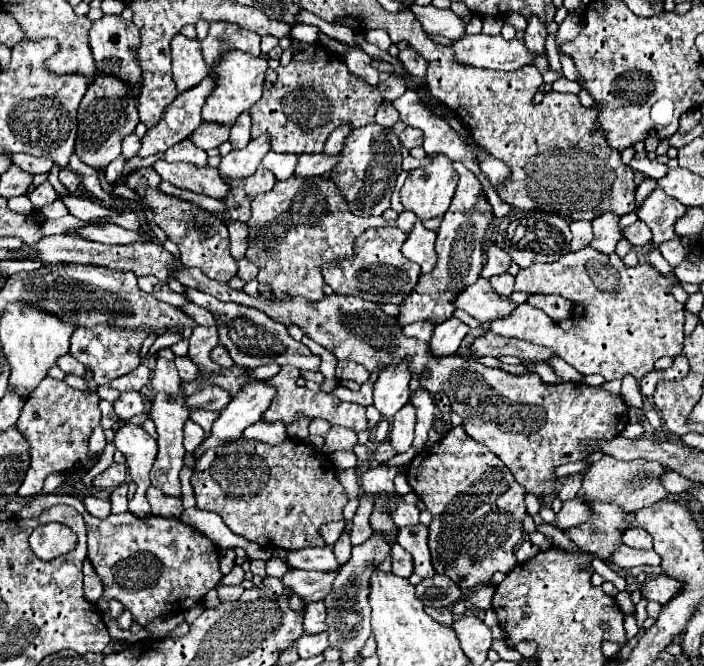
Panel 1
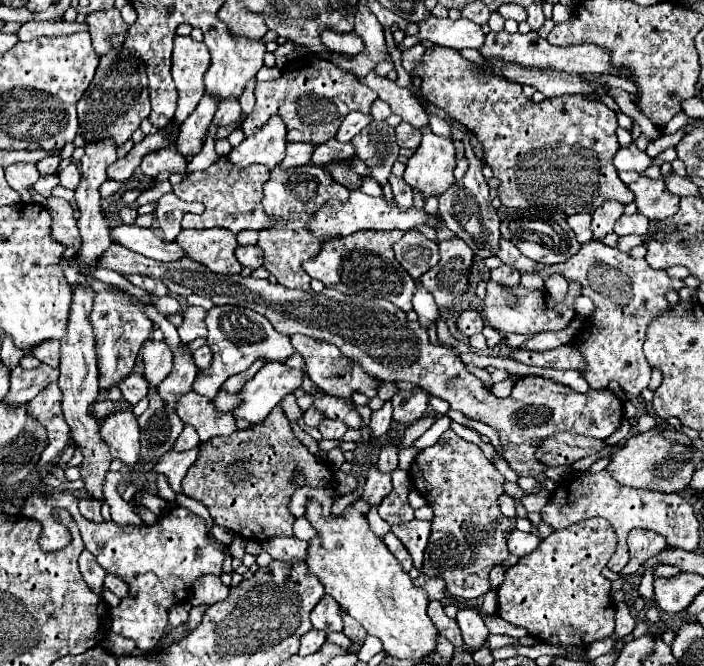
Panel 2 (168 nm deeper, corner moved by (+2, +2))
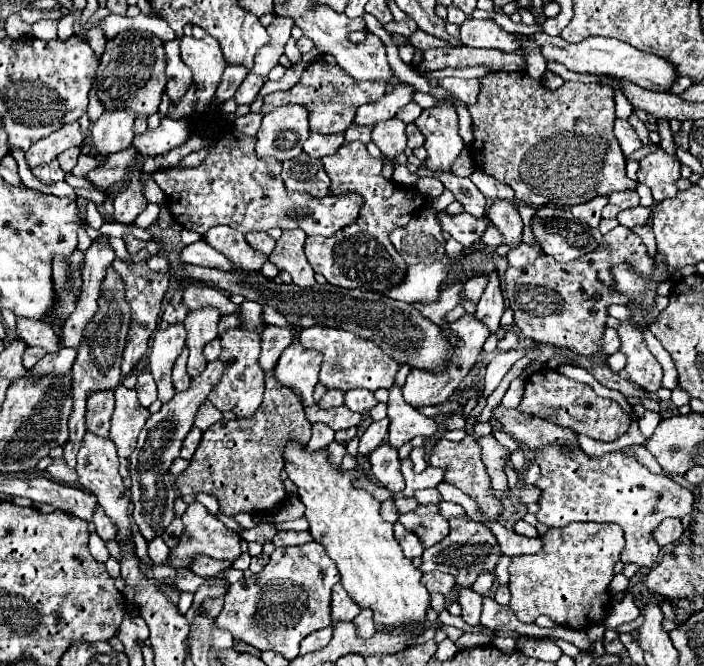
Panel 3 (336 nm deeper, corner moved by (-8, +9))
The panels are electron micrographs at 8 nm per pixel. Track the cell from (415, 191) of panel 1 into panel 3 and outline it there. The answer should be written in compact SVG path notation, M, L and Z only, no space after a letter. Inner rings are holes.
M438 103L430 109L422 109L422 115L414 121L420 133L426 137L428 169L450 171L458 153L464 149L464 143L458 135L458 113L450 103Z

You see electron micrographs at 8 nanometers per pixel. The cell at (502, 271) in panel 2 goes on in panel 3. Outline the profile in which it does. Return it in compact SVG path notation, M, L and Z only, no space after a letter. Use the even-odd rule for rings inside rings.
M522 241L522 245L510 249L508 263L510 263L510 267L524 267L524 265L532 263L540 253L542 253L540 241L534 241L534 243L524 243Z

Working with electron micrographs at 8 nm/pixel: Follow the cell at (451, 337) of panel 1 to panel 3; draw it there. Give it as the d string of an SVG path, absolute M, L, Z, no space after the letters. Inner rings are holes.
M486 273L488 277L488 285L478 301L478 311L476 311L476 319L482 321L492 333L496 333L500 329L500 317L504 313L504 297L500 291L500 279L498 273Z

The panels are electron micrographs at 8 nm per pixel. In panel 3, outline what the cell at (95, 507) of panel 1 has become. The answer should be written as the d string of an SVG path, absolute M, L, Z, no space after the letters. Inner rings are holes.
M100 505L94 511L94 525L96 525L96 533L100 535L102 541L112 541L116 537L116 529L114 529L112 521L106 517L106 513L102 513Z

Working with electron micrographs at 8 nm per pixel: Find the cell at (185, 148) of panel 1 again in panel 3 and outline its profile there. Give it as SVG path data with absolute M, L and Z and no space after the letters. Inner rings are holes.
M228 65L224 75L222 75L222 81L220 81L220 87L216 91L216 97L220 101L230 99L236 93L236 89L240 87L240 83L244 81L246 75L248 75L248 71L242 69L242 65Z

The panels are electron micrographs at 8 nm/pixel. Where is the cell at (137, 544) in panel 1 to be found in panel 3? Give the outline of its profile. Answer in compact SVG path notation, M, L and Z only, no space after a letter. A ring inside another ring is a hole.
M192 503L188 507L188 511L182 515L184 521L184 535L180 539L180 543L170 551L170 559L172 559L172 567L180 569L180 567L190 567L190 563L194 561L194 555L208 555L214 559L224 559L224 561L234 561L240 555L240 537L236 531L230 531L224 523L220 523L214 515L208 513L208 509L202 503Z

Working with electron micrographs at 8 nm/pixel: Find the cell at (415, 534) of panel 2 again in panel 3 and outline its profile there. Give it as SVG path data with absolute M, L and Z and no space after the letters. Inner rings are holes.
M420 505L398 519L406 529L414 531L426 547L436 545L448 535L448 521L440 515L438 505Z

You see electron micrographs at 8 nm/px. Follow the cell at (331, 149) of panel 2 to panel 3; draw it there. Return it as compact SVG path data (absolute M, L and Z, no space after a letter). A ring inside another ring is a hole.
M352 123L350 129L346 129L346 143L352 143L352 141L362 141L362 143L370 143L370 131L372 127L368 125L358 125L358 123Z

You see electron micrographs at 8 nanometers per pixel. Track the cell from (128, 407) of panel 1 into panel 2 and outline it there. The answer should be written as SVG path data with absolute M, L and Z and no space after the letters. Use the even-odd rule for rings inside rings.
M98 400L96 404L94 404L94 416L96 418L106 418L108 414L112 414L112 412L116 412L118 410L118 402L112 402L112 400Z

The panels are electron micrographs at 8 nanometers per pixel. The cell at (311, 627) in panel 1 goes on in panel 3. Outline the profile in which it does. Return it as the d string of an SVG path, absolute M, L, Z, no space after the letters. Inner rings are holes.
M336 583L332 589L332 619L334 621L352 621L360 613L360 607L354 605L350 595L342 589L342 583Z

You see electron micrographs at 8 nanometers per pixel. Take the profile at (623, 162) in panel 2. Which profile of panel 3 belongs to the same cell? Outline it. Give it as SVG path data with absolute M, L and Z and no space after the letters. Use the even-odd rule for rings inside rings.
M616 117L616 121L614 121L614 135L616 135L624 155L630 155L630 153L634 153L636 149L642 147L642 141L636 135L634 127L628 123L628 119L618 119Z

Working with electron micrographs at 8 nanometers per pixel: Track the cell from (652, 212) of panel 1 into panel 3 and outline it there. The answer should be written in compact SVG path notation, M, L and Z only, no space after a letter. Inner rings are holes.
M658 147L640 161L638 181L650 187L654 201L660 203L678 193L674 183L680 179L680 165L682 163L676 159L676 155L670 155Z

